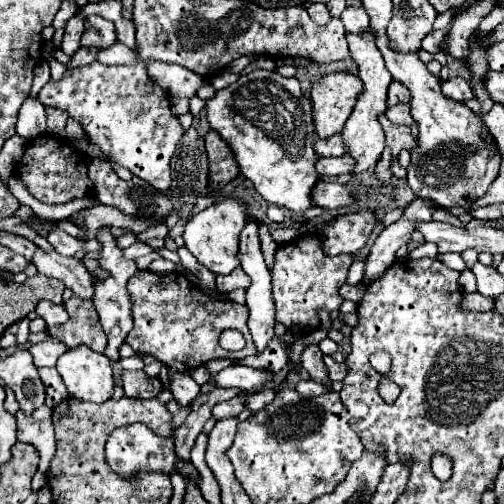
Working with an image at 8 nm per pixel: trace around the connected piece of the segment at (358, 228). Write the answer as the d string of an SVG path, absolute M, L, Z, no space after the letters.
M358 211L336 217L336 221L322 231L318 231L322 239L322 249L328 257L340 255L340 253L356 253L366 245L368 235L376 227L378 219L372 211Z

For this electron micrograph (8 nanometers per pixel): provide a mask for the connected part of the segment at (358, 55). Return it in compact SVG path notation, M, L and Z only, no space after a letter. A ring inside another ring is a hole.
M370 26L363 33L356 33L356 35L346 33L346 41L350 45L350 57L358 65L356 75L362 79L364 89L362 89L360 97L356 97L354 111L352 111L352 115L348 117L348 121L342 129L342 137L344 137L344 143L346 143L346 153L356 159L354 173L360 173L360 171L366 171L366 169L374 167L378 163L382 151L384 151L384 131L382 131L382 125L380 125L378 117L388 109L386 91L388 91L388 85L390 85L392 77L390 77L388 69L384 67L382 53L374 45L374 33Z

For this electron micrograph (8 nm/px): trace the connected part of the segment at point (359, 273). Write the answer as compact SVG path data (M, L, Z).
M366 259L355 260L349 268L346 283L347 284L357 284L361 281L364 275L364 269L366 265Z

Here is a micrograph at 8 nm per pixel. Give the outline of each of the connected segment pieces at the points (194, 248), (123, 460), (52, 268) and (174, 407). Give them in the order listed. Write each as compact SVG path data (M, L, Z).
M226 199L222 203L216 203L200 213L196 213L188 221L186 233L184 233L186 249L208 271L212 271L216 275L228 275L228 273L232 273L232 269L236 269L240 265L240 261L236 257L238 255L238 235L240 235L242 227L248 223L248 219L250 219L250 215L240 201Z
M128 425L122 429L116 429L108 443L106 443L106 459L110 463L110 467L120 473L124 479L130 479L138 469L144 471L160 471L160 473L170 473L174 467L178 467L182 471L182 475L188 479L192 477L194 483L198 483L198 471L194 469L192 463L182 463L176 455L174 455L174 437L164 439L154 435L146 425Z
M38 247L30 261L36 265L38 273L52 277L52 279L60 279L68 289L74 291L74 295L78 295L82 299L92 299L94 283L80 259L64 257L56 251L48 253Z
M170 401L166 407L172 413L172 425L174 425L174 429L180 427L184 423L184 419L188 417L188 413L190 413L190 407L180 407L176 401Z

